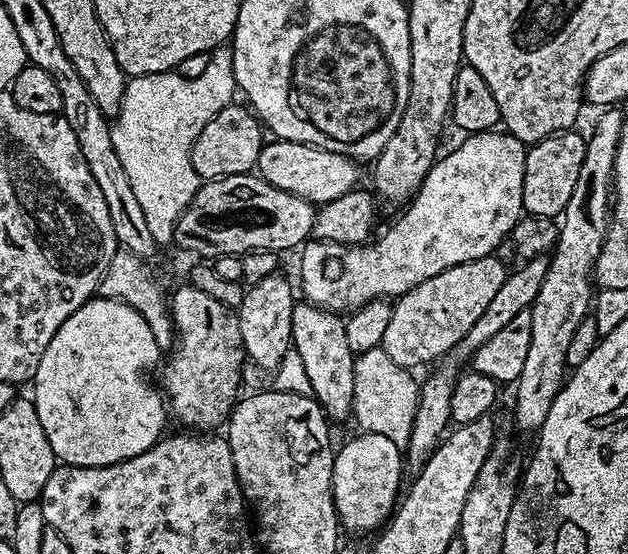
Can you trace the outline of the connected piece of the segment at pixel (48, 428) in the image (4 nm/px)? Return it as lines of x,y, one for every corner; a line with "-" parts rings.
94,298
88,300
75,314
59,326
55,338
51,338
51,346
47,346
47,354
43,354
43,362
39,362
39,370
33,375
31,387
31,399
35,410
39,414
39,422
43,422
43,434
47,434
47,442
51,442
51,450
54,457
61,464
74,464
80,468
98,468
99,466
111,466
115,462
123,462
127,458
135,458
143,454
152,444
156,444
162,439
165,428
165,412
167,416
167,400
163,395
162,389
157,388
149,381
149,371
153,368
153,363
163,356
162,349
157,347
155,335
152,333
151,326
144,320
143,314
139,313
124,300

